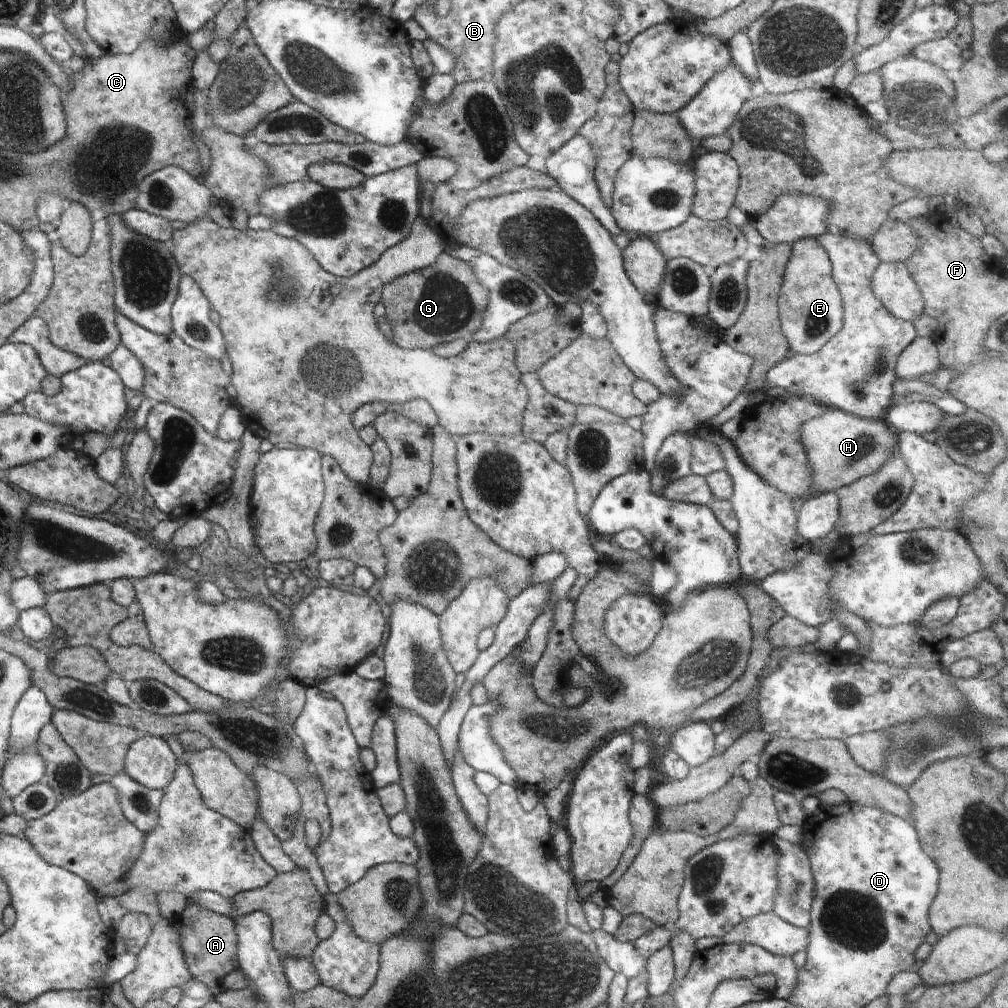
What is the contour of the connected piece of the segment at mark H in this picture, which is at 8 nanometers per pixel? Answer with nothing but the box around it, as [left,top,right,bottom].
[799,407,899,495]

